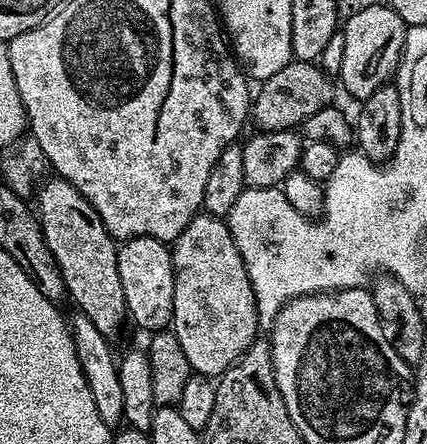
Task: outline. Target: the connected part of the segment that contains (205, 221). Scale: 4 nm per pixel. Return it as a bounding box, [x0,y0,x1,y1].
[172,213,260,377]

